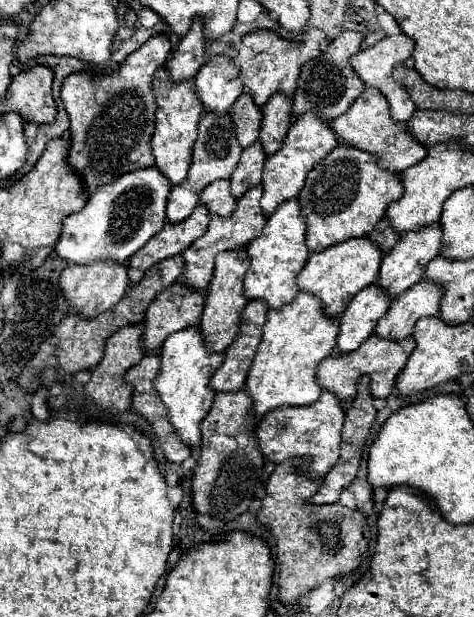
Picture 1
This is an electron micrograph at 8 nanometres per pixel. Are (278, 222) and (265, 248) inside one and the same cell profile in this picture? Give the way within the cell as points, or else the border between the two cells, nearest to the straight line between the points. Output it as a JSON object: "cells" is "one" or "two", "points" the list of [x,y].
{"cells":"one","points":[[274,235]]}

